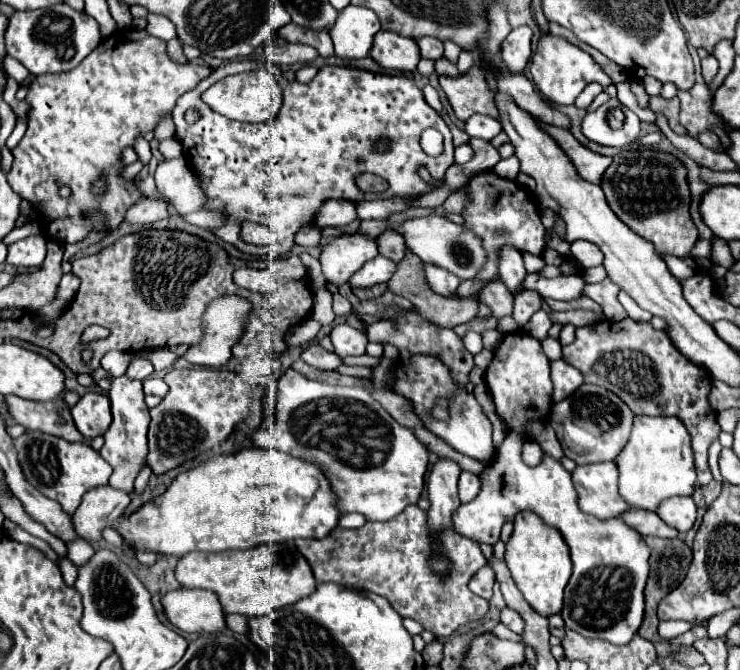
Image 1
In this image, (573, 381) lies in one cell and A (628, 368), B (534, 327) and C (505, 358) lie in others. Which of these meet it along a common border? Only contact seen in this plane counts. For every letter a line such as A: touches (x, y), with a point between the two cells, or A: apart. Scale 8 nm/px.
A: touches (574, 368)
B: apart
C: touches (551, 383)

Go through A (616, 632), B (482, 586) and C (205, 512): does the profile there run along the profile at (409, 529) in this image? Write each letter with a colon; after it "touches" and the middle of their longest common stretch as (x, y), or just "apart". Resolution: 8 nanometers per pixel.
A: touches (466, 536)
B: touches (471, 590)
C: touches (315, 538)

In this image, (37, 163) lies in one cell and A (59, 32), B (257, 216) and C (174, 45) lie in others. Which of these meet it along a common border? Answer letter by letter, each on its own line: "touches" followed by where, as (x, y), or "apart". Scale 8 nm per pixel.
A: touches (74, 67)
B: touches (191, 90)
C: touches (171, 58)

